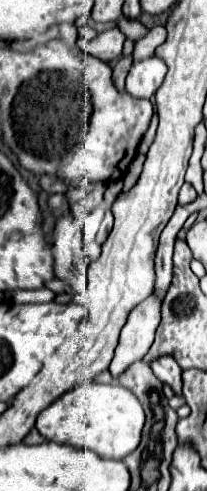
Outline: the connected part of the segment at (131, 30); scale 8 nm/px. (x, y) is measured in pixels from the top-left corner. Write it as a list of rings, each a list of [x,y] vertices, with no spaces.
[[[119,17],[117,19],[117,27],[121,29],[121,33],[125,35],[125,37],[129,37],[131,41],[137,41],[137,39],[141,39],[149,29],[145,27],[145,25],[141,25],[137,19],[127,19],[127,17]]]

